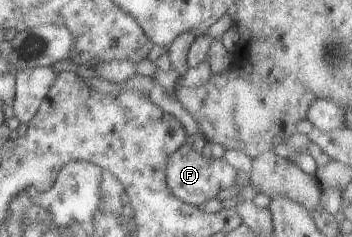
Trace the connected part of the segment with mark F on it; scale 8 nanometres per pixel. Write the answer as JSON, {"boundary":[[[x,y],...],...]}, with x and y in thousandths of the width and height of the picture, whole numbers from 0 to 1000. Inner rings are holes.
{"boundary":[[[526,603],[474,671],[469,751],[489,823],[528,865],[563,873],[571,857],[625,827],[631,810],[653,797],[670,772],[673,726],[631,667],[591,679],[568,641],[545,637],[543,608]]]}

